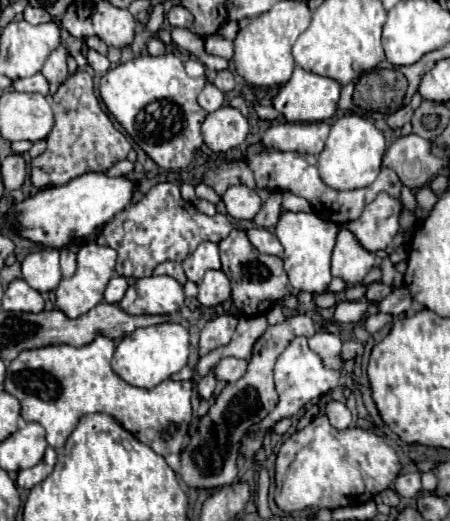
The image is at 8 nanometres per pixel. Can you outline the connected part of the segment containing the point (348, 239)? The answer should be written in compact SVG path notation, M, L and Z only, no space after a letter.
M338 230L338 240L332 252L332 274L344 278L350 286L362 282L362 278L374 266L374 254L360 246L358 238L346 230Z

